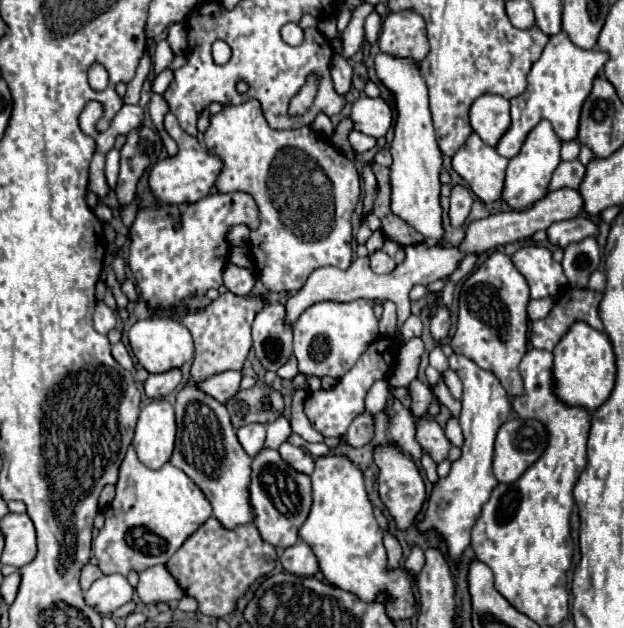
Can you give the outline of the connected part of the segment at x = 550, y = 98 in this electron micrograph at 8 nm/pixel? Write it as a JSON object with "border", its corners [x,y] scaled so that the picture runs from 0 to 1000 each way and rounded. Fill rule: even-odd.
{"border":[[[904,51],[885,57],[869,83],[869,89],[856,99],[849,118],[846,118],[846,140],[840,150],[817,159],[817,185],[821,197],[811,207],[811,213],[798,223],[795,242],[808,252],[824,252],[846,210],[865,194],[878,191],[891,210],[891,217],[901,226],[917,226],[926,220],[926,197],[929,197],[929,178],[936,159],[949,146],[949,134],[958,121],[958,115],[968,108],[974,89],[962,80],[933,80],[920,73]]]}

